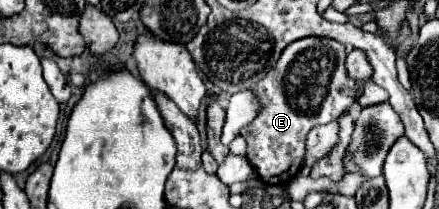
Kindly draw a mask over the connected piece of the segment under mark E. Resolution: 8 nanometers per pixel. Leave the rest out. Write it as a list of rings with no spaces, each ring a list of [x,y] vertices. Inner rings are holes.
[[[302,38],[286,46],[274,70],[270,70],[270,74],[266,74],[266,78],[258,82],[258,86],[254,88],[260,110],[254,122],[250,122],[242,130],[242,136],[248,142],[248,160],[254,166],[254,170],[258,172],[260,180],[264,180],[266,184],[278,184],[278,186],[288,184],[302,166],[306,134],[318,124],[336,120],[342,112],[346,112],[354,104],[358,82],[346,76],[344,60],[346,60],[346,52],[340,42],[330,40],[330,38]]]

